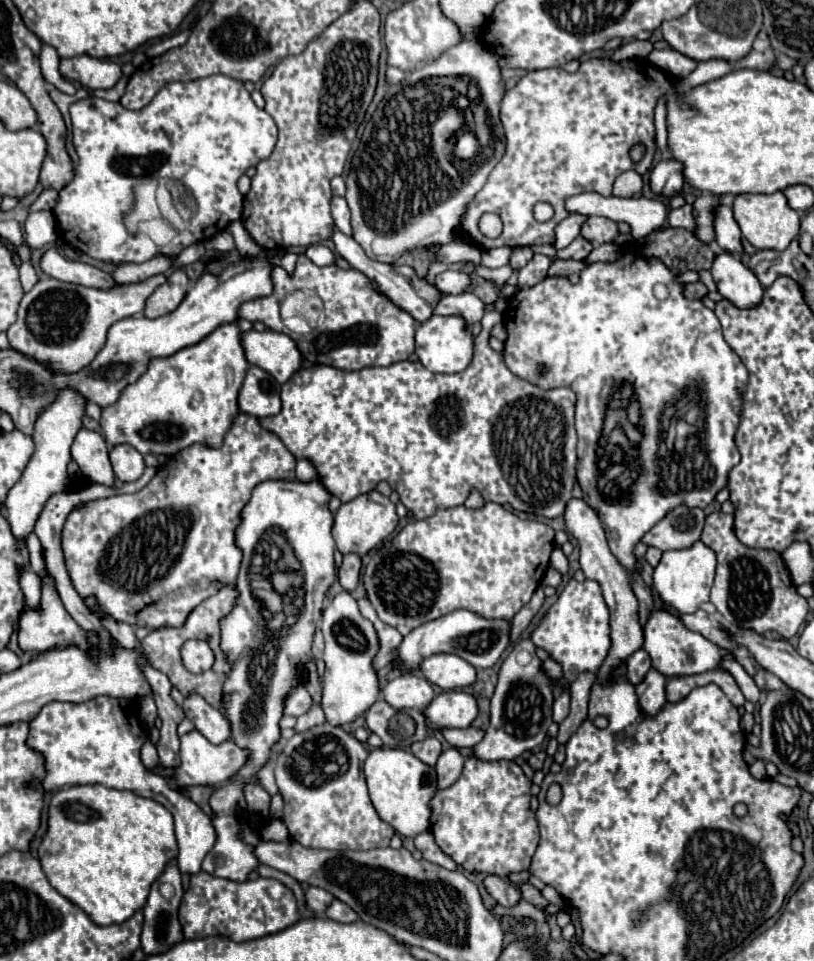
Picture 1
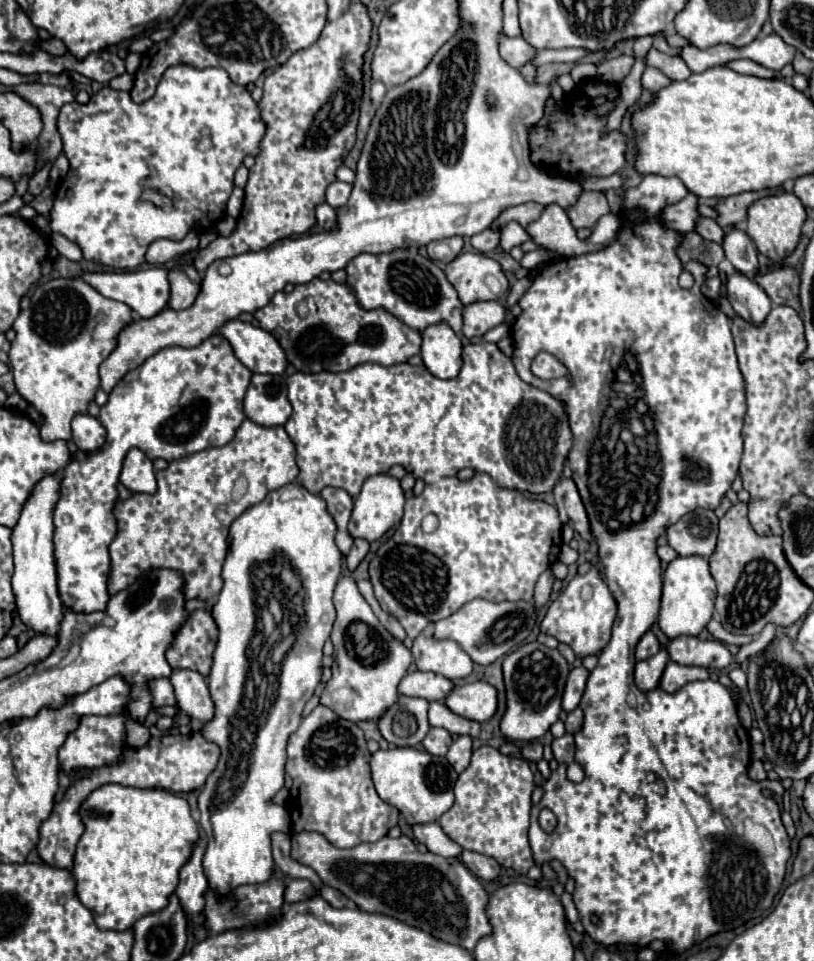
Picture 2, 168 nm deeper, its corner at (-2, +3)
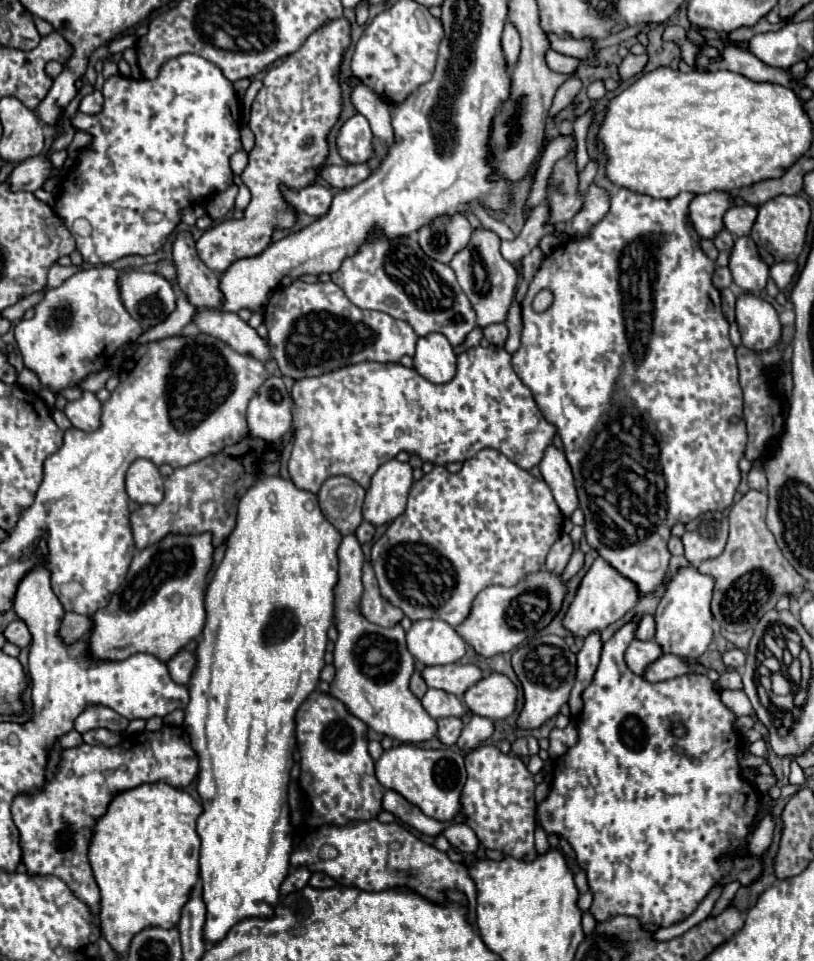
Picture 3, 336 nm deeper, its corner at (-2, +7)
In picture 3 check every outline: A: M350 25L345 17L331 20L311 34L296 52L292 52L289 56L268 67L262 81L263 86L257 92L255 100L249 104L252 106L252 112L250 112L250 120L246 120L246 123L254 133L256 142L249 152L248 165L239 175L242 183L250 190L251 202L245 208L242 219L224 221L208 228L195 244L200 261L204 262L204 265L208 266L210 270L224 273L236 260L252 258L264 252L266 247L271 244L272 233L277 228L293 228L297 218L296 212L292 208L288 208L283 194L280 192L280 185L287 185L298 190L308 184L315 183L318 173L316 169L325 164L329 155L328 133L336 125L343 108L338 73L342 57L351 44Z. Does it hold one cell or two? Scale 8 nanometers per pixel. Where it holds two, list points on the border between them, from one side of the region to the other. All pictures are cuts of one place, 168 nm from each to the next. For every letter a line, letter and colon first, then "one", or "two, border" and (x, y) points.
A: one

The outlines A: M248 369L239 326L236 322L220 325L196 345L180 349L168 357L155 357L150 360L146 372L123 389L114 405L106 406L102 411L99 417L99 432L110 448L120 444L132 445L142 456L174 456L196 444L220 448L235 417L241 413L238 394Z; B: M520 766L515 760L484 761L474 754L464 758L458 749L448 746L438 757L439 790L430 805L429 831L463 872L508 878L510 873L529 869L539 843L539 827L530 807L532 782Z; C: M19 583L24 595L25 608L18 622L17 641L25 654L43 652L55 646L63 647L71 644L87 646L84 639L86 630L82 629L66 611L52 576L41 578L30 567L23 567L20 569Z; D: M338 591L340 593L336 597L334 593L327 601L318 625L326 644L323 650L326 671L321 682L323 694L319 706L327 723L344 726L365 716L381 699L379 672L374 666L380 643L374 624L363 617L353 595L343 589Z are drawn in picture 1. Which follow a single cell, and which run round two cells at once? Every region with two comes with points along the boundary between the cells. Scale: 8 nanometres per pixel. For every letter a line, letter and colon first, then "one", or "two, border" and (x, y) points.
A: one
B: two, border (465, 758), (461, 773), (457, 779), (439, 790)
C: two, border (43, 578), (41, 580), (39, 607), (36, 609), (25, 608)
D: one

